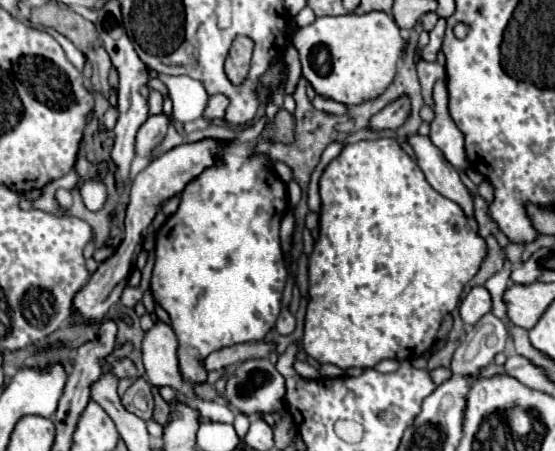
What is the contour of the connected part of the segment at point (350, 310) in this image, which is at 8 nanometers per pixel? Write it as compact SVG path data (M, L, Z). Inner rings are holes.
M388 137L346 145L342 153L326 165L320 177L320 197L322 197L320 237L310 255L310 303L306 311L306 323L304 323L304 341L302 341L304 351L310 357L314 357L318 363L332 363L340 369L350 369L350 367L372 369L384 359L404 361L404 359L412 359L414 355L416 357L424 355L436 343L436 333L440 329L442 319L458 307L464 285L478 273L480 261L486 255L486 243L476 235L476 227L478 227L476 219L468 219L454 201L436 193L428 185L420 167L400 147L400 143Z

